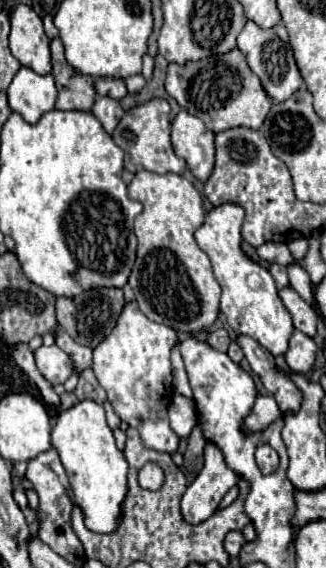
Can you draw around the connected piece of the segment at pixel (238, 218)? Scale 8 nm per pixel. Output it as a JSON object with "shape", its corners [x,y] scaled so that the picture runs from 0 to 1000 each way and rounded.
{"shape":[[[687,357],[687,364],[656,364],[644,375],[632,375],[626,396],[601,407],[601,428],[638,449],[663,495],[681,505],[675,548],[687,551],[699,572],[730,590],[761,590],[785,597],[840,629],[859,629],[883,618],[883,600],[902,586],[896,558],[853,523],[853,509],[834,484],[804,467],[767,460],[736,438],[742,389],[748,389],[742,364],[724,364],[718,357]]]}

